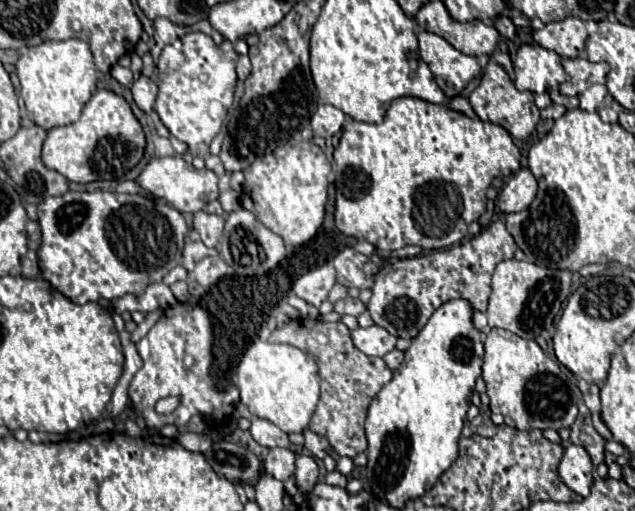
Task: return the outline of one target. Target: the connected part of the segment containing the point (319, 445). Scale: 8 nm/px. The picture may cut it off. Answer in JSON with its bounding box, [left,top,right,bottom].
[303,430,331,458]

